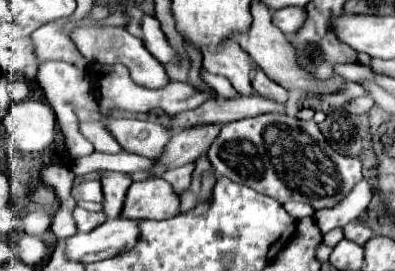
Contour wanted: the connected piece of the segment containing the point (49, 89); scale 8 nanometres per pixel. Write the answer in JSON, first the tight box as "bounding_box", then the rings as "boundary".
{"bounding_box":[38,60,98,158],"boundary":[[[48,60],[40,66],[40,72],[38,72],[38,84],[42,86],[44,94],[46,94],[46,100],[48,104],[54,108],[56,112],[56,120],[60,124],[60,130],[64,132],[66,136],[66,146],[70,150],[70,156],[74,158],[80,158],[80,156],[88,156],[94,152],[94,146],[78,132],[78,118],[74,114],[74,110],[78,106],[86,108],[86,110],[98,110],[98,104],[94,102],[94,98],[90,96],[90,82],[86,78],[86,74],[82,70],[78,70],[76,66],[68,64],[68,62],[62,62],[62,60]]]}

